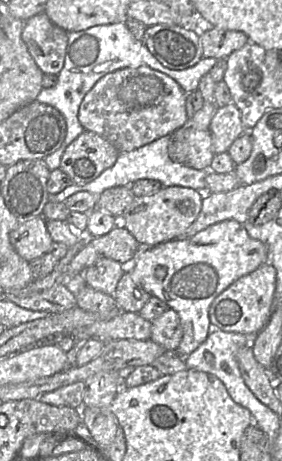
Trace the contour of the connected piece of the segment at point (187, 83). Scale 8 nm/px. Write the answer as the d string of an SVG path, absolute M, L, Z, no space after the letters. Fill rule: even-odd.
M125 22L97 25L86 30L68 32L64 66L57 75L57 82L50 88L43 88L36 98L37 101L58 109L63 114L67 125L62 146L44 158L46 165L51 171L59 168L66 147L85 131L78 119L79 106L95 83L106 74L125 67L149 66L174 79L183 91L188 93L198 89L200 79L209 73L217 61L216 58L202 57L198 63L187 69L169 69L150 53L143 41L134 38Z

